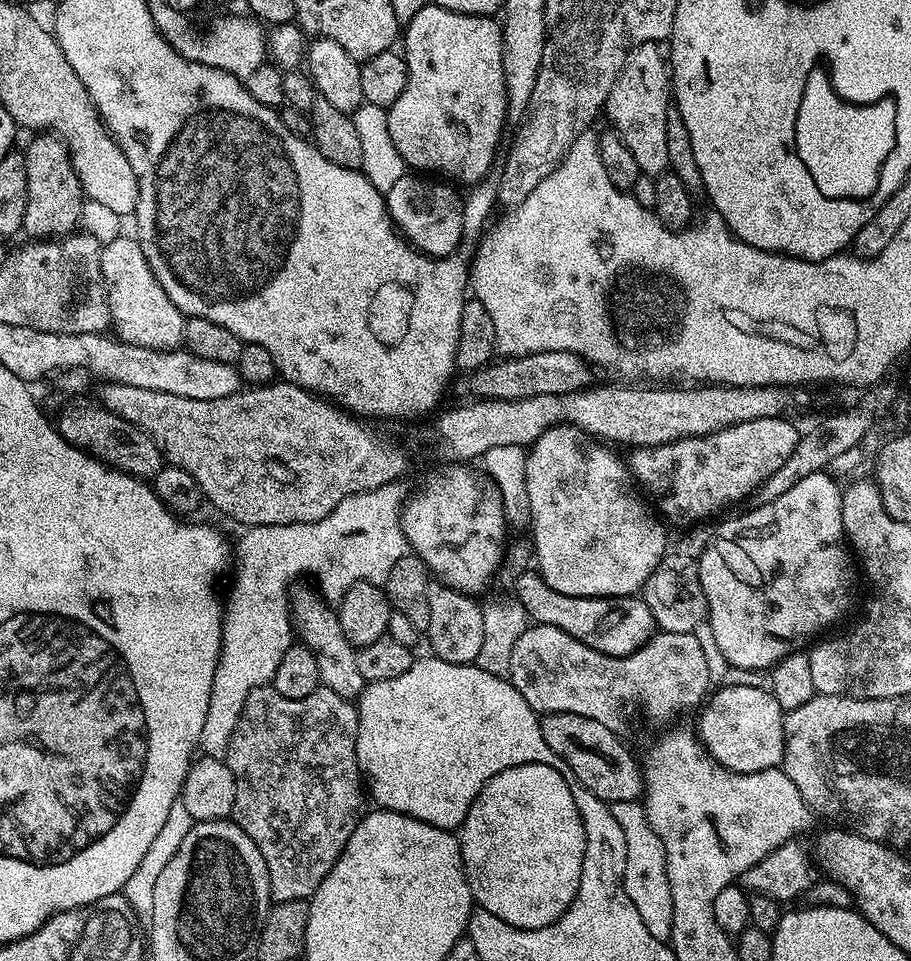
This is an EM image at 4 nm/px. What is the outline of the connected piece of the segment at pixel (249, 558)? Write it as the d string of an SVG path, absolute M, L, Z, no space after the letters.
M261 524L259 527L252 526L247 529L248 532L240 540L240 565L236 568L236 581L232 584L228 596L226 592L226 603L223 605L224 610L224 633L222 634L222 642L220 643L220 660L216 664L214 670L214 682L212 683L212 693L210 694L210 702L206 706L206 722L202 722L202 730L198 741L198 748L205 756L223 757L227 753L230 746L230 738L234 734L234 726L238 726L238 718L242 714L242 706L246 706L246 698L256 688L262 688L271 685L274 678L274 670L278 670L278 662L282 662L282 654L286 654L286 650L294 642L294 629L292 626L292 617L286 611L286 600L284 604L284 532L285 529L280 526L273 527L271 524Z

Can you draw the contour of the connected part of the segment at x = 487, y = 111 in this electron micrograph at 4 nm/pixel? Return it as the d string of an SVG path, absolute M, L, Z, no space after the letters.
M429 6L421 10L420 13L417 14L416 17L411 22L409 22L408 25L403 29L402 44L404 40L404 48L402 47L402 55L404 61L408 63L408 81L406 82L406 90L398 98L398 102L394 102L391 108L387 109L387 114L390 138L393 139L394 146L397 147L398 154L401 155L401 158L404 160L405 165L407 165L409 169L415 170L417 173L420 174L428 174L424 172L437 172L438 175L445 176L445 178L448 179L445 181L455 182L457 185L465 184L465 186L479 184L481 180L485 179L485 177L487 177L489 173L491 173L488 171L490 171L492 168L492 159L494 159L496 156L496 147L498 147L500 144L500 135L502 135L504 132L504 124L506 125L506 113L508 111L508 98L504 95L504 67L502 66L502 42L504 41L504 34L501 25L497 23L497 21L495 24L495 22L492 20L495 19L493 19L491 15L467 16L465 12L451 12L450 10L446 10L445 8L441 8L439 6Z

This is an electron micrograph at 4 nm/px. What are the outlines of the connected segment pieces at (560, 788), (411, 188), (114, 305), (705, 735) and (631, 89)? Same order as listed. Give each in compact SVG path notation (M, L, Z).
M528 763L500 771L468 808L458 839L473 901L489 916L515 928L542 929L552 925L576 897L585 856L585 828L572 791L555 765Z
M416 174L398 178L386 193L388 216L401 237L413 248L439 258L461 247L464 238L464 201L461 193L455 192L455 187L435 188L424 180L427 179Z
M121 234L100 249L100 265L108 294L108 315L115 335L127 344L143 348L176 350L184 339L185 315L170 302L166 290L154 278L142 254L142 246L131 235Z
M731 684L717 687L699 709L700 743L713 760L732 772L761 772L767 768L780 768L784 758L784 709L778 706L767 687Z
M639 44L632 49L628 63L620 72L620 76L614 82L614 86L608 95L606 113L611 127L630 146L630 154L634 154L634 162L638 162L641 173L653 178L661 176L668 167L668 155L666 154L666 114L670 107L670 68L660 57L659 47L656 44Z

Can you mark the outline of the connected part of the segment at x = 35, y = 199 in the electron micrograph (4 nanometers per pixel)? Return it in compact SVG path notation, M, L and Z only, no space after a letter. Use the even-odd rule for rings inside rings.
M36 134L23 149L26 162L26 218L23 235L36 240L63 238L77 231L80 215L84 209L84 187L72 165L72 154L67 144L56 134ZM48 135L48 136L44 136Z

